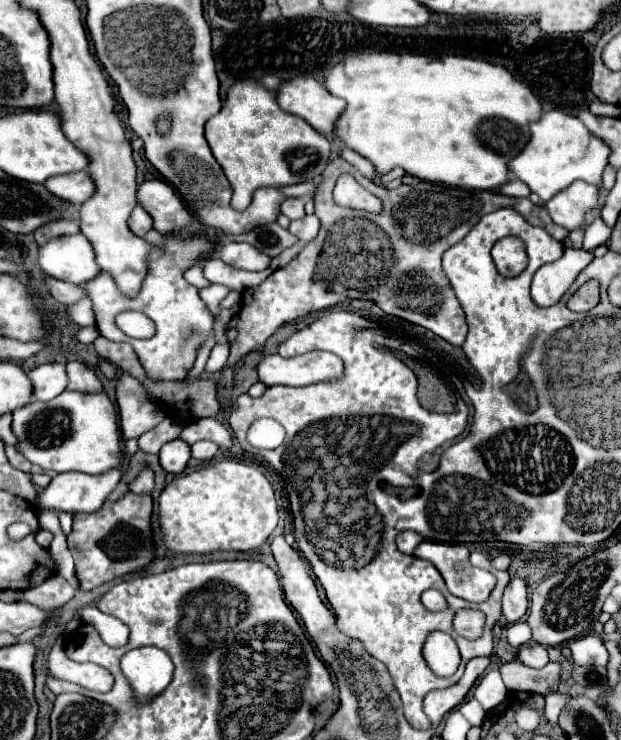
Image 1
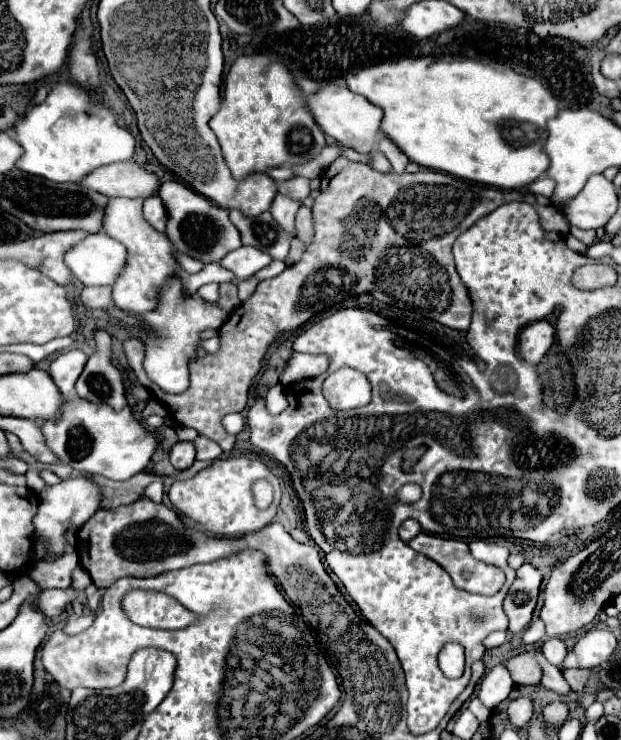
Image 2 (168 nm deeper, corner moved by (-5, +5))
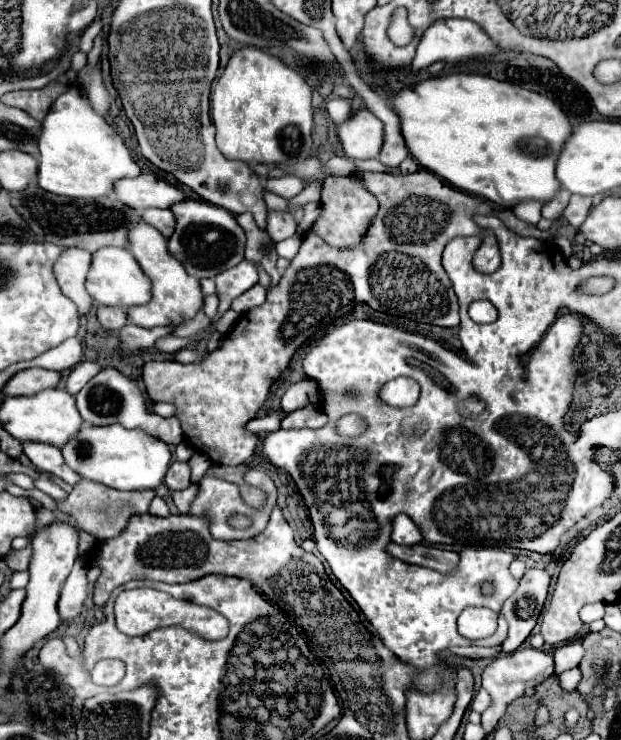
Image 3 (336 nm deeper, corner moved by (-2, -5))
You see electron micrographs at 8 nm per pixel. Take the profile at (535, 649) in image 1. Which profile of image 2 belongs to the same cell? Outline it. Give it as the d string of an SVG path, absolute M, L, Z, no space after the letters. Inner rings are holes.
M548 639L542 645L542 653L552 665L562 665L564 657L568 655L568 647L562 639Z

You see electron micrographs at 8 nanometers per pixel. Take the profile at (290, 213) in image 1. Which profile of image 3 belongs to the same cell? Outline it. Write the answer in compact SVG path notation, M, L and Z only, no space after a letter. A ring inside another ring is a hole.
M281 177L281 179L267 179L265 181L265 189L283 197L283 199L293 199L295 195L299 195L303 191L303 179L299 177Z

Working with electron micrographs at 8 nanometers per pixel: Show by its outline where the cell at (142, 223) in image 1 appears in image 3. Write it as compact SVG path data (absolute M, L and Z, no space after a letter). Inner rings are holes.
M145 209L141 217L143 217L145 223L149 223L157 231L161 231L161 235L169 237L173 233L175 219L173 219L173 213L169 209Z

